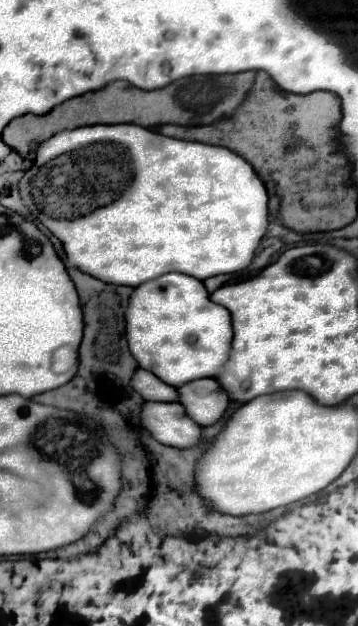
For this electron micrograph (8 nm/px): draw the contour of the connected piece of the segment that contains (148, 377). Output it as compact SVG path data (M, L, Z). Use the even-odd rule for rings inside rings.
M135 369L131 377L131 387L145 399L145 401L177 401L175 387L157 379L151 371Z

